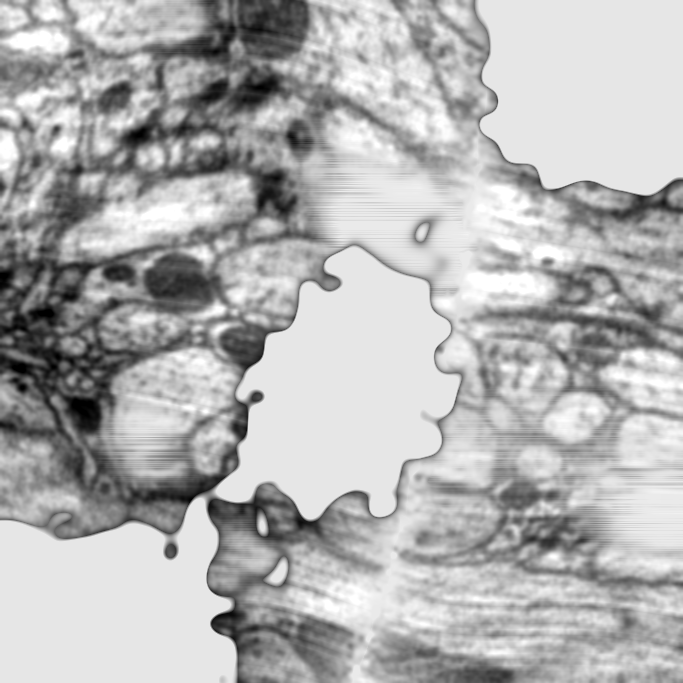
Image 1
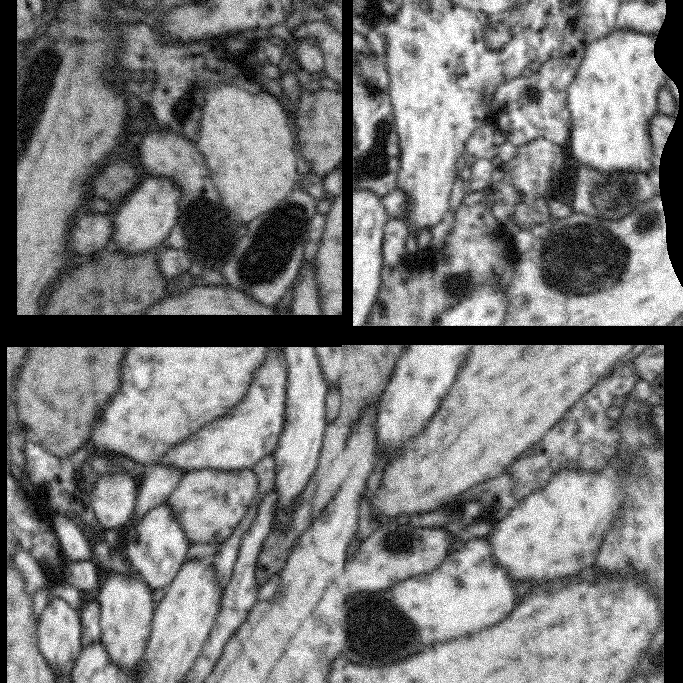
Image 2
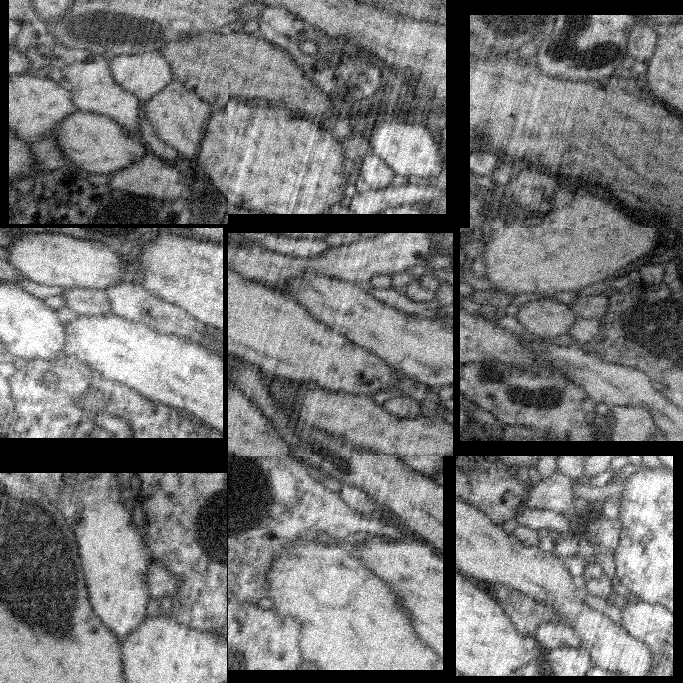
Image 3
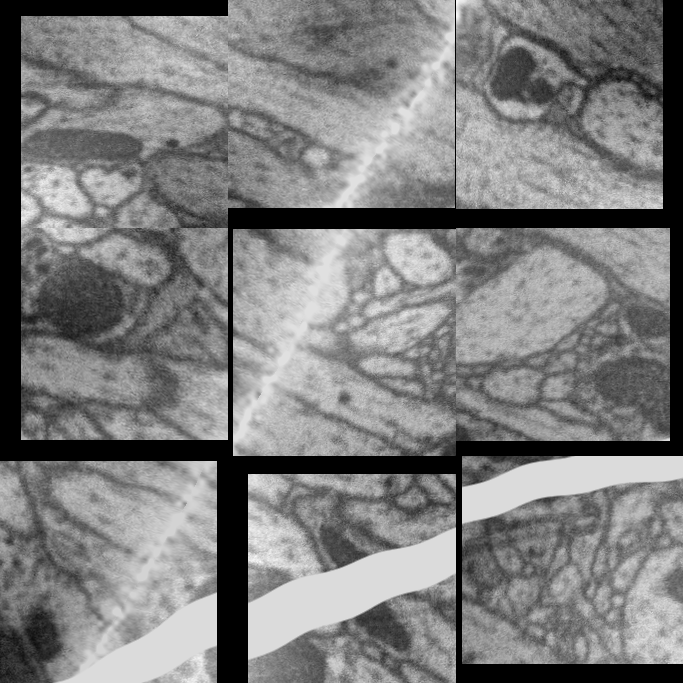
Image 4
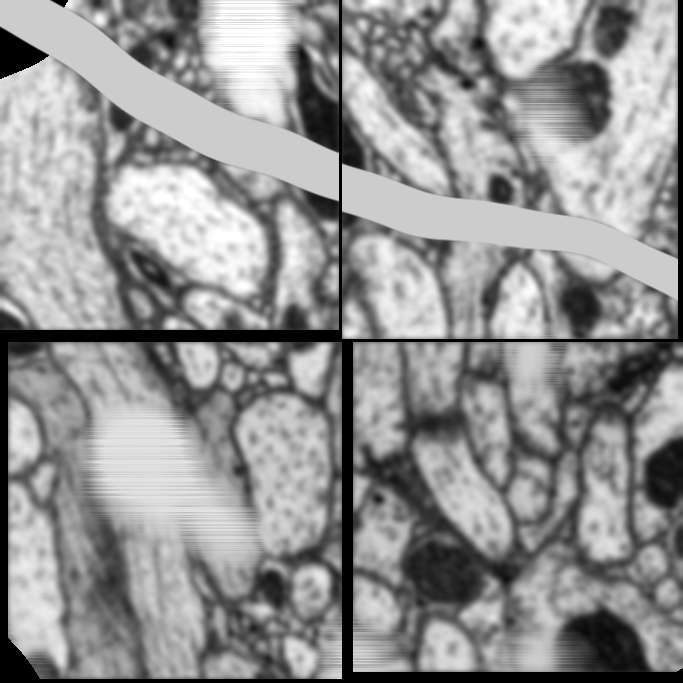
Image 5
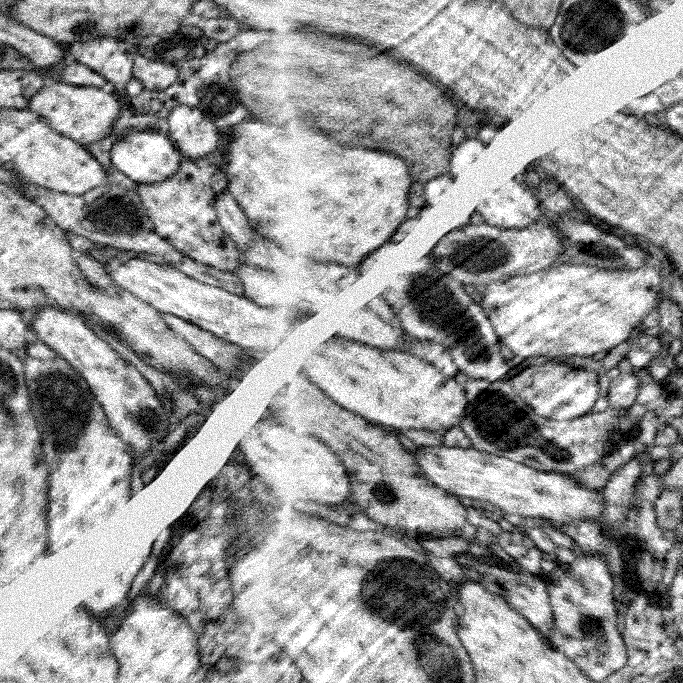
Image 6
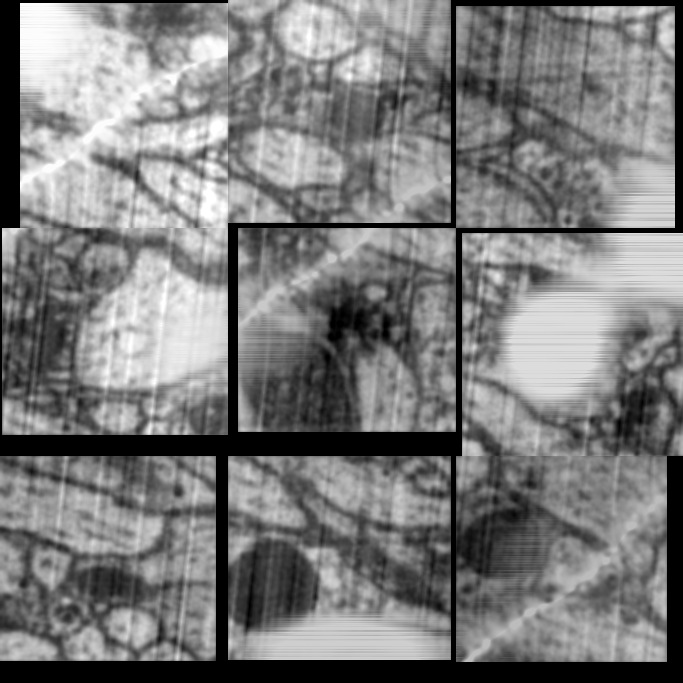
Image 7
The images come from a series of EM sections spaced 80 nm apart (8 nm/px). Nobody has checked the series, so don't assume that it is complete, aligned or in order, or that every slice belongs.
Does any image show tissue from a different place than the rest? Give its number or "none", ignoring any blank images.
none

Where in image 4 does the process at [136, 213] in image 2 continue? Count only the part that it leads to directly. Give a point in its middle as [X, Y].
[417, 256]

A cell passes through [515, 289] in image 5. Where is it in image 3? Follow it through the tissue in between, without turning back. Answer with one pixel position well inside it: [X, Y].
[176, 372]

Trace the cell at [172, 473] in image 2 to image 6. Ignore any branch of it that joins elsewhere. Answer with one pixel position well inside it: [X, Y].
[234, 221]

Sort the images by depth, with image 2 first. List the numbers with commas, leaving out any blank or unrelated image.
2, 1, 6, 5, 4, 3, 7

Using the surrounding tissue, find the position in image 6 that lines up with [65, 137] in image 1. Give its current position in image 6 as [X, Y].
[638, 613]

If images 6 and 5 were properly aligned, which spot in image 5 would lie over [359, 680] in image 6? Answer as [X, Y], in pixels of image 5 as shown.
[673, 76]

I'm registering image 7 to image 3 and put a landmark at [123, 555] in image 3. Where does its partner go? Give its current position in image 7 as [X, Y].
[396, 388]

